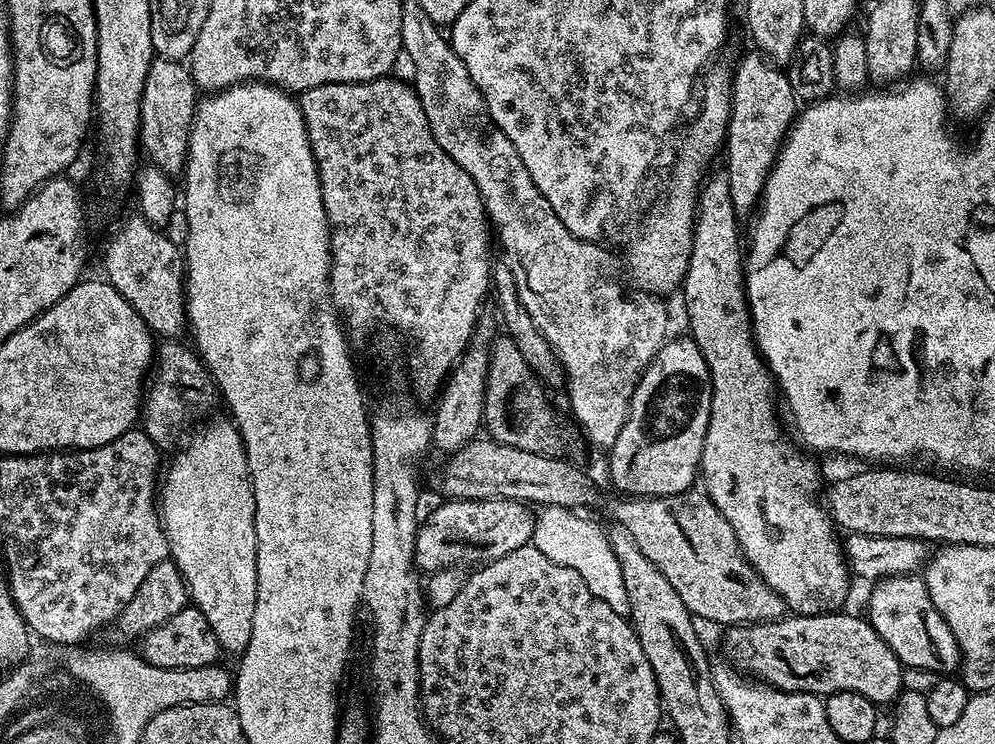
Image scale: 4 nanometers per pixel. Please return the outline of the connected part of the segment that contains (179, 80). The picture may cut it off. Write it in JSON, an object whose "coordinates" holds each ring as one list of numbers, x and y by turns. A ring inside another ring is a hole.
{"coordinates":[[153,59,140,107,140,144,148,151,147,159,166,175,176,178,188,162,188,139,196,118,198,89,189,65,178,60]]}

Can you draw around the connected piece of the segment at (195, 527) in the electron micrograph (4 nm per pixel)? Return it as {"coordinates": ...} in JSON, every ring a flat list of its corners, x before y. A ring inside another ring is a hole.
{"coordinates":[[205,423,200,433,177,454,162,476,158,511,168,536,168,550,187,584,190,600,208,620,219,647,226,653,243,653,252,637,256,605,256,499,248,451,235,423]]}

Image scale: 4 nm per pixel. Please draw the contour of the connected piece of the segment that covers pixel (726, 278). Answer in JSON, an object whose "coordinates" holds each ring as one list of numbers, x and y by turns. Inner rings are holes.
{"coordinates":[[700,248,692,249,696,252,696,264,688,264,692,276,685,272,682,281,684,300,688,303,688,324,692,327,690,336,708,364,711,387,716,387,710,392,708,433,704,436,704,452,700,456,703,487,716,509,728,519,744,557,793,613,806,616,835,613,843,609,840,607,848,596,850,572,846,567,846,556,841,541,839,544,832,533,834,524,829,513,823,507,820,509,812,497,816,472,811,462,780,440,780,428,772,421,767,388,770,376,765,361,753,347,746,292,736,292,736,253,742,248,728,248,728,252,720,256,720,260,728,260,728,264,704,264,708,256,700,256]]}

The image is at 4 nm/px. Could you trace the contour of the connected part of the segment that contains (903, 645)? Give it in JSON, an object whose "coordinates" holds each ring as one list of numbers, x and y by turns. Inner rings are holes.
{"coordinates":[[915,575,886,576,871,585,866,619,872,629,894,650,905,669,921,668,924,672,952,674,961,663,960,647,942,614,934,606,923,579]]}

